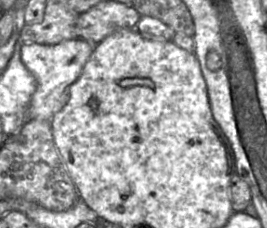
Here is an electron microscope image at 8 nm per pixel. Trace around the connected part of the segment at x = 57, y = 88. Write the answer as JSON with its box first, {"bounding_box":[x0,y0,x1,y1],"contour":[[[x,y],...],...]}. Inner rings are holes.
{"bounding_box":[21,38,93,121],"contour":[[[81,38],[67,40],[56,45],[22,44],[21,61],[33,75],[37,84],[27,110],[26,121],[33,119],[51,120],[55,113],[56,104],[63,93],[68,91],[69,87],[80,77],[93,48],[93,44]]]}

